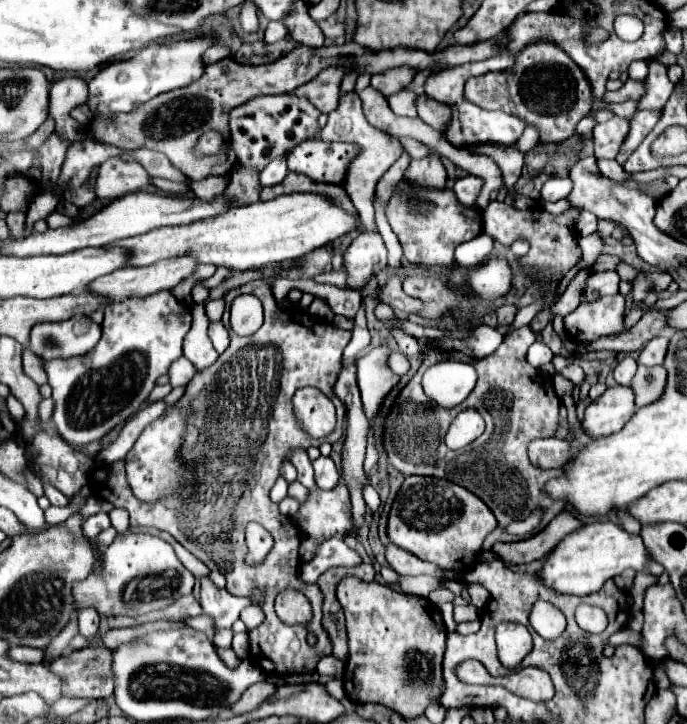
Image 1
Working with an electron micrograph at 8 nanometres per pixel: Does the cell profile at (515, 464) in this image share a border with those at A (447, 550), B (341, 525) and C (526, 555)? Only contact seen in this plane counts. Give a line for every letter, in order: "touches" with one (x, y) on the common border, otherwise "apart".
A: touches (469, 491)
B: apart
C: touches (504, 542)

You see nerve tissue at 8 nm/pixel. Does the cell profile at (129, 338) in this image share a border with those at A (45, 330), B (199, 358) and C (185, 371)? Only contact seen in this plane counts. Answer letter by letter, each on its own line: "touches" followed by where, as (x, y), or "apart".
A: touches (79, 354)
B: touches (187, 332)
C: touches (172, 363)

